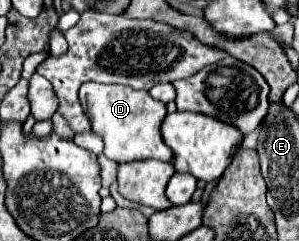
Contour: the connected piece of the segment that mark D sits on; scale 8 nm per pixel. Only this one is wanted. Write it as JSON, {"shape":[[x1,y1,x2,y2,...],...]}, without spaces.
{"shape":[[85,82,79,88,79,96,81,100,87,102,87,116,91,120,91,130,103,138,107,158,115,162,133,162,145,158,171,162,171,150,163,144,159,132,167,110,165,104,153,100,149,92,133,90,129,86]]}

